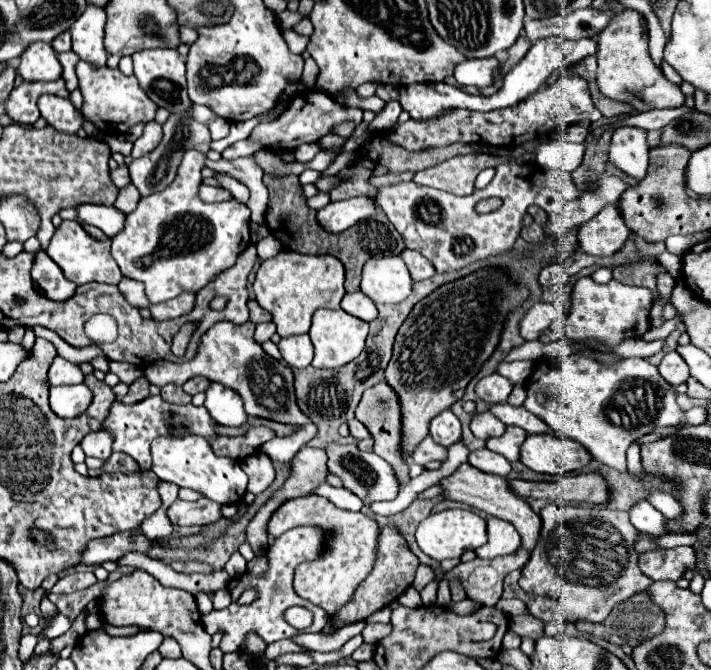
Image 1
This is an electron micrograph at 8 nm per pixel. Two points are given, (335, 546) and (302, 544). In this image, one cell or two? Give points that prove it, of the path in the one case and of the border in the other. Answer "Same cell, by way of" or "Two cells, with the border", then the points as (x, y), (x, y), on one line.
Two cells, with the border (325, 536), (321, 558), (316, 561), (301, 563), (295, 569), (293, 587), (300, 598), (323, 608), (326, 614), (333, 619)

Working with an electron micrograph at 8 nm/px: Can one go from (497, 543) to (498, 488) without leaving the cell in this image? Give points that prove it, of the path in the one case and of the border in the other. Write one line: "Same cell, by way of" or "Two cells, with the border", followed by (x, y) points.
Two cells, with the border (489, 516), (501, 518), (502, 520), (505, 520), (506, 522), (513, 524), (516, 527), (518, 534), (520, 534), (521, 536), (521, 545)

